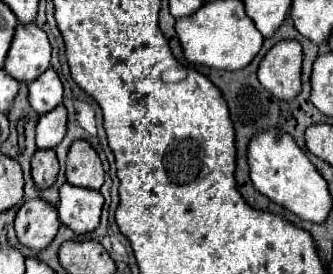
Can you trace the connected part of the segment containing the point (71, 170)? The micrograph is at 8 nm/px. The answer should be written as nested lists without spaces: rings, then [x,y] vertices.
[[[74,141],[66,159],[66,179],[72,185],[86,189],[100,189],[104,183],[104,169],[98,153],[88,141]]]

